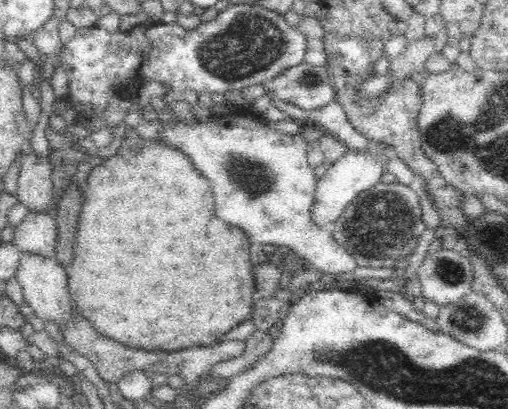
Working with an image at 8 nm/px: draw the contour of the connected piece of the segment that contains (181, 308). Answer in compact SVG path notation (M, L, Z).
M134 132L124 138L123 145L116 154L104 159L100 166L90 172L88 181L83 185L84 204L82 205L78 231L72 260L65 266L68 273L67 289L74 303L74 308L85 316L94 330L102 336L116 340L130 348L146 352L165 351L171 353L195 345L212 345L228 334L232 328L252 318L254 300L252 294L257 290L252 260L250 260L251 241L241 228L224 224L214 214L214 194L208 180L192 167L184 154L154 140L142 139Z

